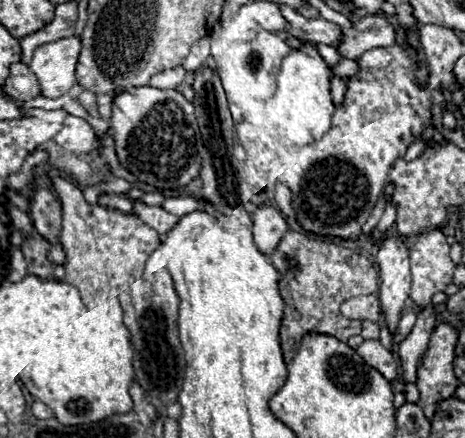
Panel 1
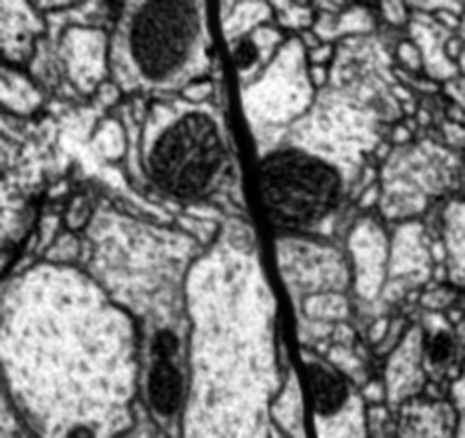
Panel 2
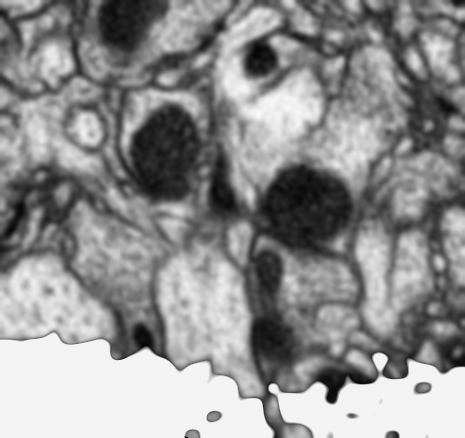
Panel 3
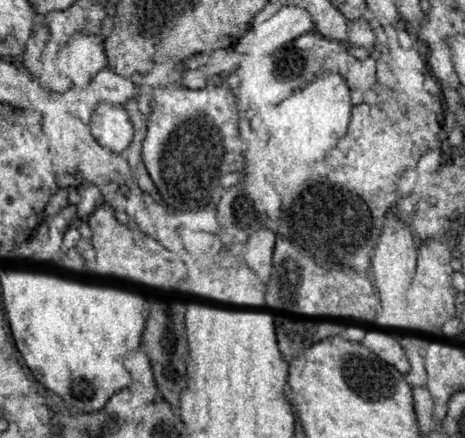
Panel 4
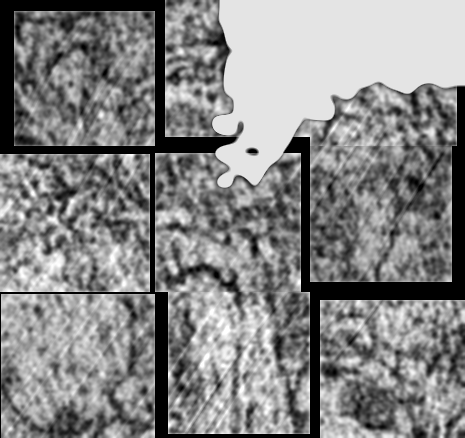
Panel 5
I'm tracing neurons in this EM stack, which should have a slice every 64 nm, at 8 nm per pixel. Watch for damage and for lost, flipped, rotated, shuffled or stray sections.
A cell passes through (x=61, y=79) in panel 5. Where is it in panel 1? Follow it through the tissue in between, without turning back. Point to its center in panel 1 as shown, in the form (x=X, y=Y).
(x=55, y=62)

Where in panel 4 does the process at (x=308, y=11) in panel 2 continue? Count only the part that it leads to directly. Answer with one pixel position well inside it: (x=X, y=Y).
(x=332, y=24)

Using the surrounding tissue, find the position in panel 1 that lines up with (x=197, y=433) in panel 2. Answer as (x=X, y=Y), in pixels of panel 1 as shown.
(x=196, y=413)

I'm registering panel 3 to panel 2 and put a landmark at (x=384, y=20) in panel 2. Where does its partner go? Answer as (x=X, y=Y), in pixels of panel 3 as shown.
(x=393, y=27)

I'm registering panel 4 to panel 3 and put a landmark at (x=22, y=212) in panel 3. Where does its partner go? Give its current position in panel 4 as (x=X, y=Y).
(x=43, y=219)

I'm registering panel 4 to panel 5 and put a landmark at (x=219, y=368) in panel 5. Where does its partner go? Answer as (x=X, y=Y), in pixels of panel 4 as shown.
(x=215, y=351)

